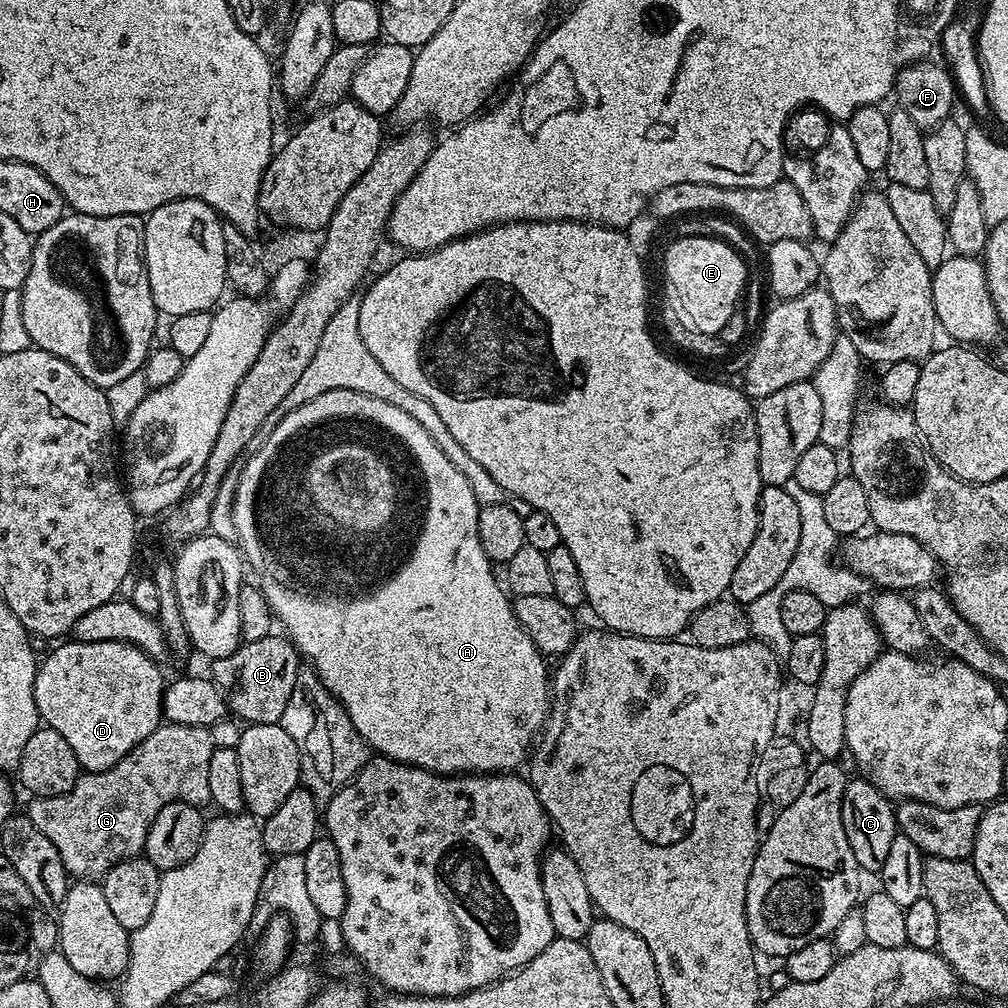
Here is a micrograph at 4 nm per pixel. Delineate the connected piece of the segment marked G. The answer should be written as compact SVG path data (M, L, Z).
M161 723L126 758L101 772L84 772L76 779L76 784L66 794L57 796L38 796L29 799L26 814L30 822L50 842L54 842L58 855L62 857L62 866L66 866L69 877L80 882L99 881L115 864L139 856L144 851L146 834L158 818L158 810L175 800L197 806L207 805L210 801L210 754L212 739L206 728L198 726L178 726Z

